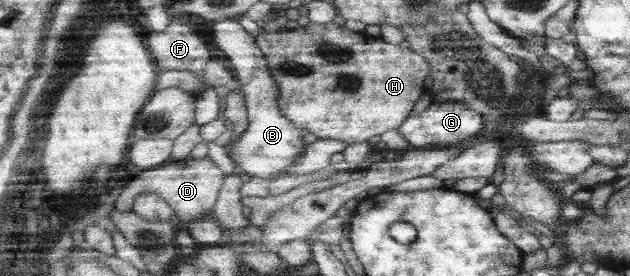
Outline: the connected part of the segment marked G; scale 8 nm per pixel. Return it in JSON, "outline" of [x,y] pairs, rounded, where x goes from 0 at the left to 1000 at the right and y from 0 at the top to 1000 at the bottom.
{"outline":[[[686,370],[671,406],[652,413],[637,460],[633,482],[644,496],[656,536],[698,536],[724,529],[768,482],[773,464],[763,406],[741,388],[737,370]]]}

